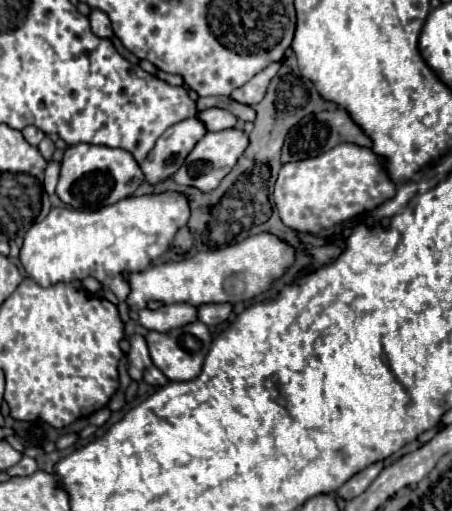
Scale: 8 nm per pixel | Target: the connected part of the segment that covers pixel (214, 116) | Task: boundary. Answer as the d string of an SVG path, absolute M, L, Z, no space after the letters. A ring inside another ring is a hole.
M206 108L204 112L198 112L196 118L206 126L208 132L226 130L236 124L236 116L228 110L222 110L222 108Z

